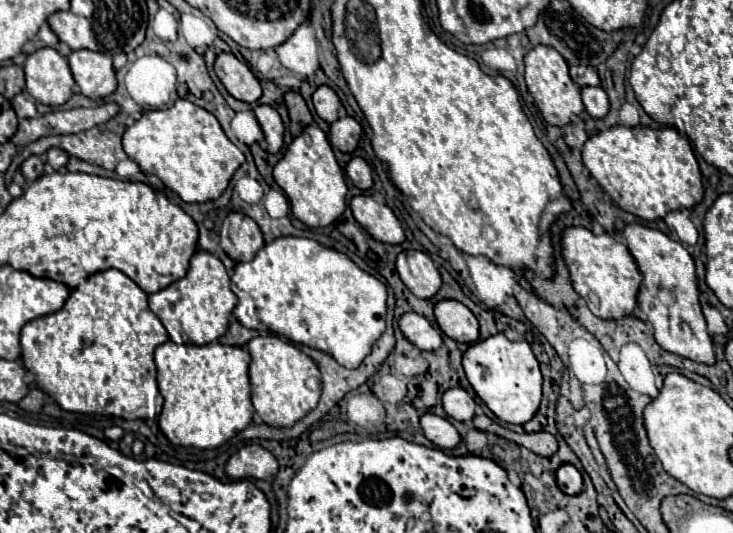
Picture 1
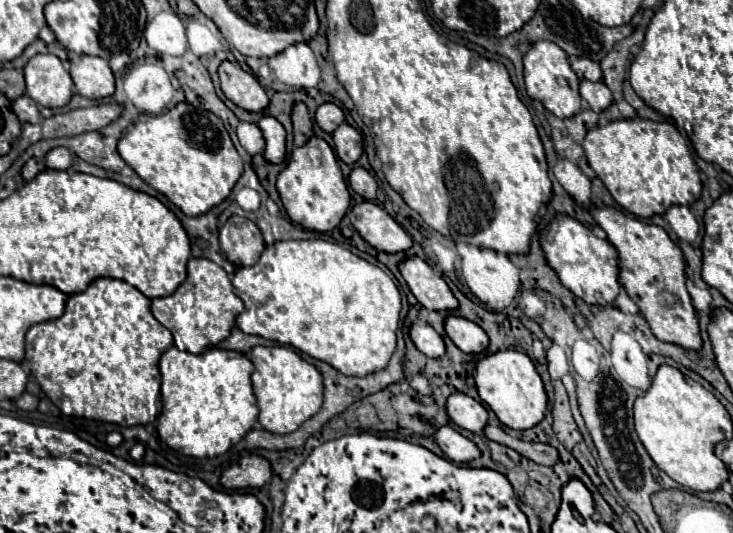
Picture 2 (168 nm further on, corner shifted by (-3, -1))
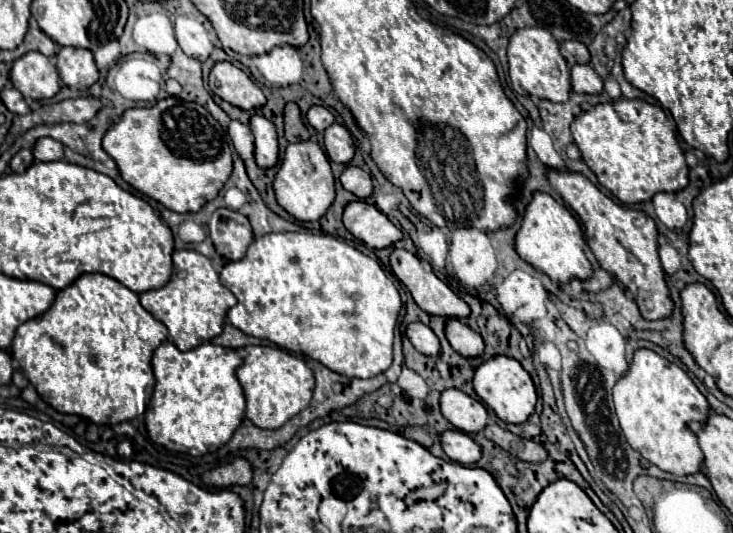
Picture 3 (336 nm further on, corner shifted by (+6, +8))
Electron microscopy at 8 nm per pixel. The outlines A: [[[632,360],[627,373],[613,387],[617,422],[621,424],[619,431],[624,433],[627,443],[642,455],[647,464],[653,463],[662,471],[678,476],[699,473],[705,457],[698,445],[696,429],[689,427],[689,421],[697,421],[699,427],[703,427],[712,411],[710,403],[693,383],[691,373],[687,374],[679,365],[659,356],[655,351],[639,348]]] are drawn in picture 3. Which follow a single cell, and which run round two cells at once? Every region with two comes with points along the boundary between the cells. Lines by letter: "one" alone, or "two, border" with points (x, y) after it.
A: one

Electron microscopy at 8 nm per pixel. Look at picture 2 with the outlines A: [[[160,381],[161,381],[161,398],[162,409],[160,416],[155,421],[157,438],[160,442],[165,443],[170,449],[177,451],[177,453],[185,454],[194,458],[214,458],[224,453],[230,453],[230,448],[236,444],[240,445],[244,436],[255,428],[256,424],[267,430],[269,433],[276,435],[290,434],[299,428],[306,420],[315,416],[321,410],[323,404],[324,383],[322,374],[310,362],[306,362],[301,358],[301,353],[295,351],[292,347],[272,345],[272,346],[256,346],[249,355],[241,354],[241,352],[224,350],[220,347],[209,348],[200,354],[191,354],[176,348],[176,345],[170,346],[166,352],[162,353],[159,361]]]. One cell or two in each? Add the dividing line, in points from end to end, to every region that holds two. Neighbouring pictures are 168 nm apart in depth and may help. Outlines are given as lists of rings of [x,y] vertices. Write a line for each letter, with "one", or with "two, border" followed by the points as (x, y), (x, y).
A: two, border (248, 356), (254, 368), (250, 375), (250, 380), (258, 409), (256, 418), (258, 423)

